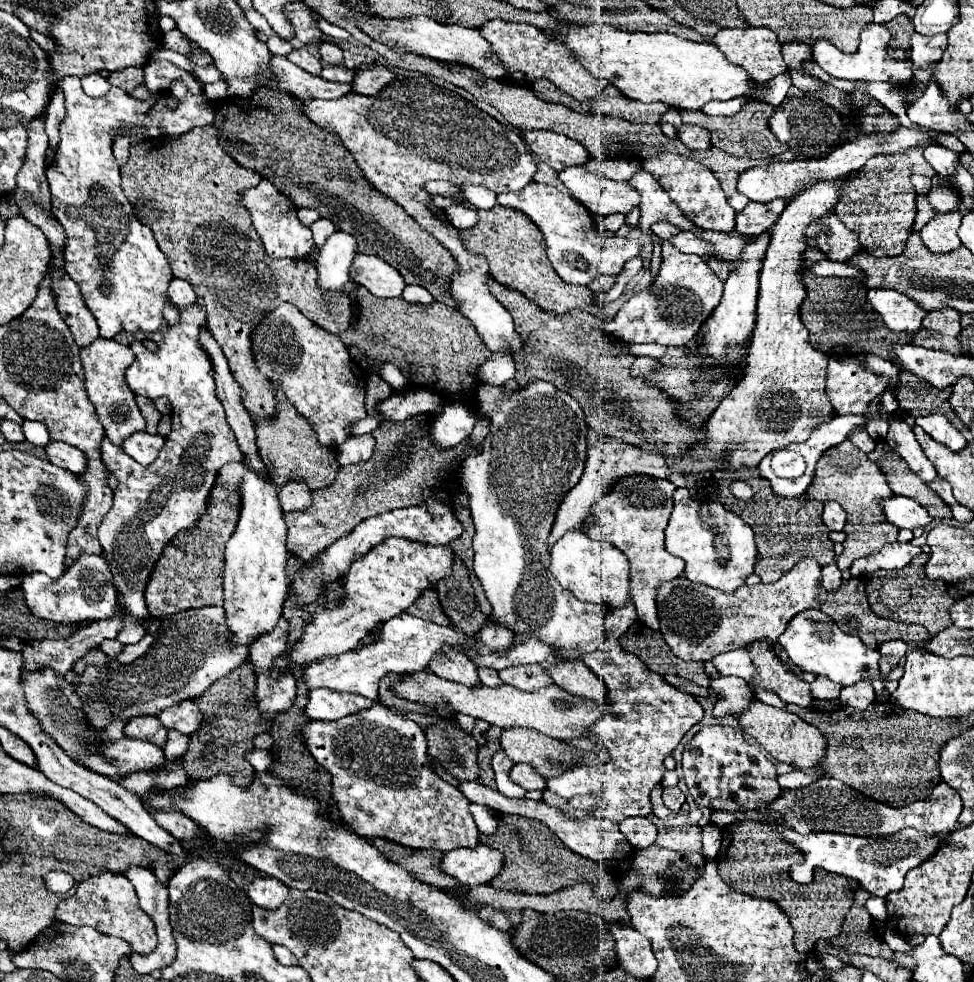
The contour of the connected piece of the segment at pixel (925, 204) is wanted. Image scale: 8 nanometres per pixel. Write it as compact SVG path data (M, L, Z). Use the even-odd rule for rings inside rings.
M917 195L917 215L913 221L913 231L921 231L927 221L935 217L935 207L931 207L927 195Z

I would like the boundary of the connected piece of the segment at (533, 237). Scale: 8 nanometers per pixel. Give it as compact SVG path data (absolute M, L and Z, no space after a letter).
M495 205L493 209L487 211L479 209L479 225L461 233L465 237L467 249L487 257L489 273L495 281L523 293L527 299L537 303L543 311L553 311L563 315L569 313L571 309L589 305L591 291L587 287L563 283L555 275L545 253L543 233L525 213L503 205Z

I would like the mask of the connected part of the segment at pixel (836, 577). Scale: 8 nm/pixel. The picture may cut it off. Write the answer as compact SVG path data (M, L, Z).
M831 561L827 567L823 567L823 587L827 591L835 591L835 587L841 585L841 571L835 561Z

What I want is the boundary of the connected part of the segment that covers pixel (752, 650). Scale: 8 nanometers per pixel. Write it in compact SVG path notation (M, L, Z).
M755 641L749 647L749 655L757 667L757 679L759 687L775 691L785 703L795 703L799 707L809 707L811 693L809 683L801 681L797 675L789 673L787 667L773 655L769 649L769 643Z

